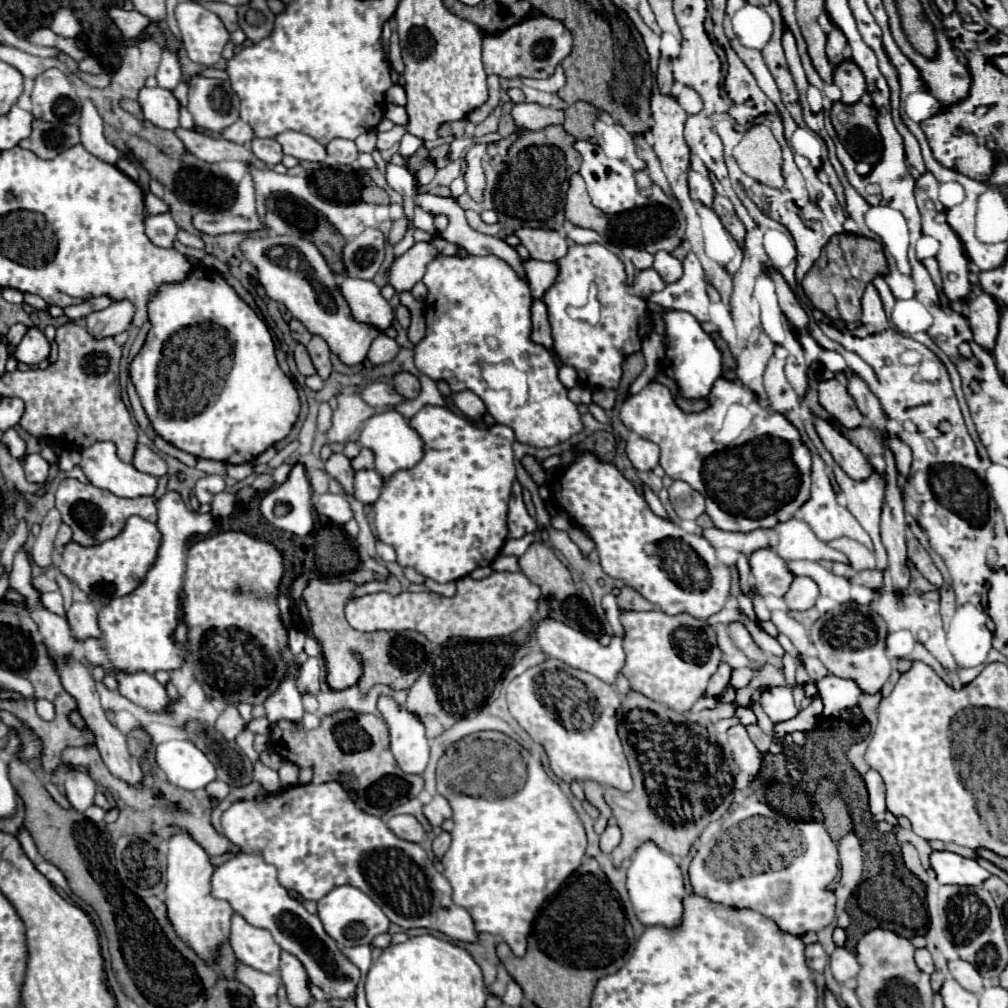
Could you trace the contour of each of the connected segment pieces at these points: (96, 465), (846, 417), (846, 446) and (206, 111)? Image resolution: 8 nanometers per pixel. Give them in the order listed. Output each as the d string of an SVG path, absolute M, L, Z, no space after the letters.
M99 441L81 451L79 467L89 477L91 485L111 491L117 497L151 497L157 489L157 477L137 471L131 463L117 459L115 445Z
M829 379L821 381L817 385L819 391L819 403L825 407L827 413L831 413L841 425L853 429L859 425L865 425L867 419L861 415L857 409L853 397L847 391L847 385L839 379Z
M813 417L813 425L815 425L815 431L819 433L825 449L833 455L833 459L841 465L841 469L849 477L865 479L871 473L865 455L861 455L861 451L857 447L853 447L853 443L849 443L849 439L845 439L829 421L825 421L821 417Z
M195 73L189 79L189 103L195 125L209 131L223 131L239 119L239 97L229 81L207 79Z

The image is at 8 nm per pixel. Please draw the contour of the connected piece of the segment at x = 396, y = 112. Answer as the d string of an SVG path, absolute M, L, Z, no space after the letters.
M387 103L387 107L385 107L385 117L387 117L387 119L391 119L393 123L399 123L399 125L407 123L407 113L405 113L405 107L395 105L395 103Z

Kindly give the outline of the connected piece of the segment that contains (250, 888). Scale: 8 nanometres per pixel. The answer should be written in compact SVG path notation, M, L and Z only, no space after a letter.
M237 853L235 859L215 867L211 887L213 897L227 901L233 911L239 913L247 923L271 931L277 945L303 963L309 979L319 985L327 997L355 997L355 989L361 981L361 971L339 953L339 945L323 931L319 917L307 913L299 901L287 895L287 889L277 881L277 871L273 865L267 865L259 855Z

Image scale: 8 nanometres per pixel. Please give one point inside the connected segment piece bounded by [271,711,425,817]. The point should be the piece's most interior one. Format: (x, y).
(346, 741)

